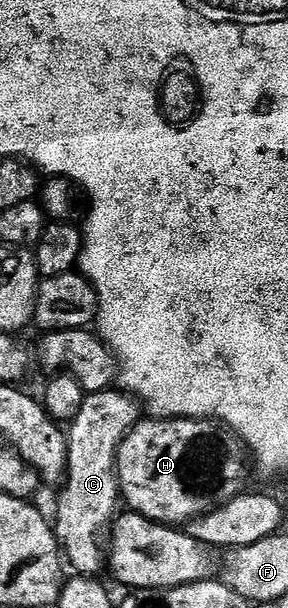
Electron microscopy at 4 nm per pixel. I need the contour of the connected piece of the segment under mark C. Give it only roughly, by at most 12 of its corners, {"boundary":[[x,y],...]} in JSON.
{"boundary":[[87,393],[69,422],[52,513],[78,575],[104,569],[119,516],[118,448],[140,420],[131,394]]}

